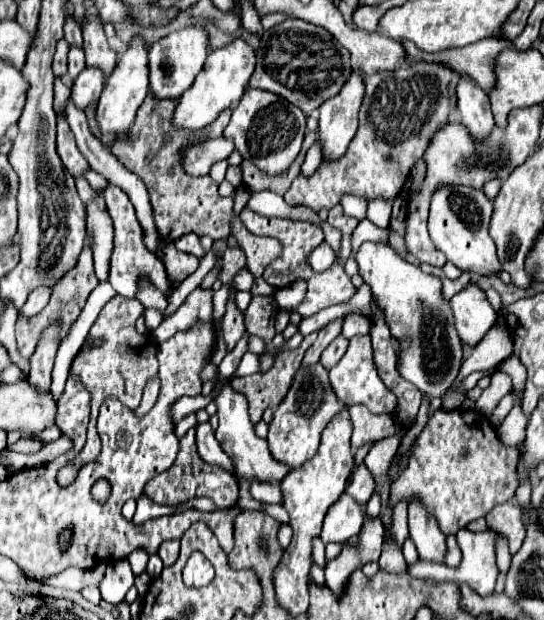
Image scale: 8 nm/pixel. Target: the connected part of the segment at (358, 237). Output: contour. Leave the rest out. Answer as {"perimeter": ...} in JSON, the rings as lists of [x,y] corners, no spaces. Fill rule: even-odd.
{"perimeter":[[[366,218],[359,222],[352,234],[352,254],[355,255],[357,253],[364,240],[374,242],[388,242],[388,239],[389,231],[387,229],[381,229],[377,227]]]}

